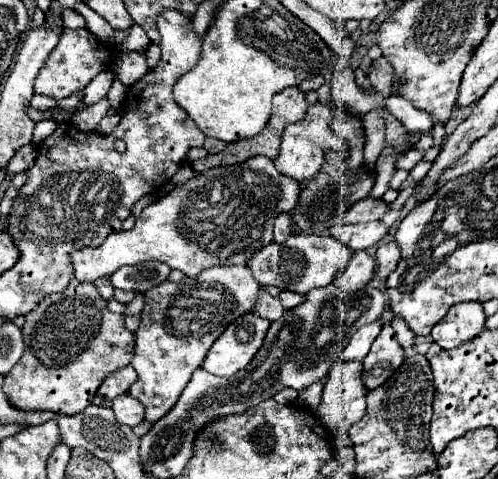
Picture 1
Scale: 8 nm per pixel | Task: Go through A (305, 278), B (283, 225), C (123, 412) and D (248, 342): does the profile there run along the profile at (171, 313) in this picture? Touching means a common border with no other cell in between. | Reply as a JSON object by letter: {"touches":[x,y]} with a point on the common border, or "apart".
{"A":{"touches":[254,275]},"B":"apart","C":{"touches":[140,402]},"D":{"touches":[211,345]}}

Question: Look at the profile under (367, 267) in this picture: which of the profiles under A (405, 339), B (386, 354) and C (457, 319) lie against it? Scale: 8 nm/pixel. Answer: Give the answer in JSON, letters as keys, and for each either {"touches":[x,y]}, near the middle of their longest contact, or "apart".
{"A":"apart","B":"apart","C":"apart"}

